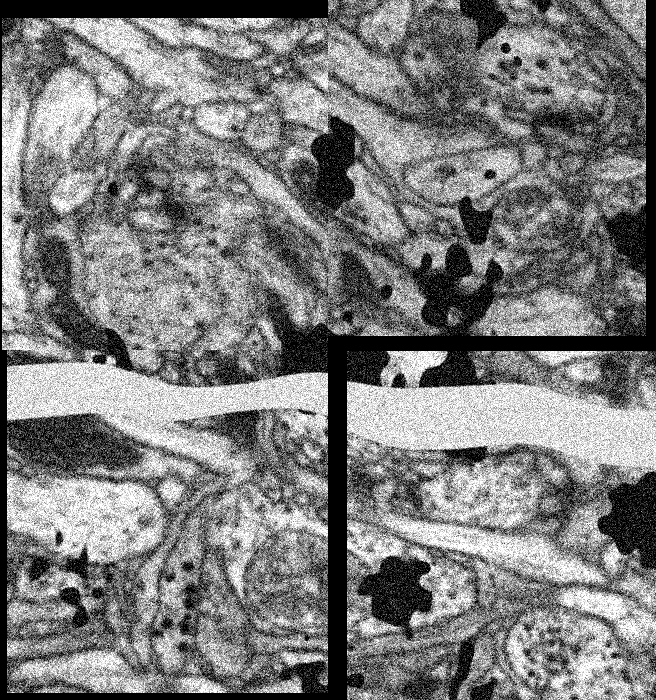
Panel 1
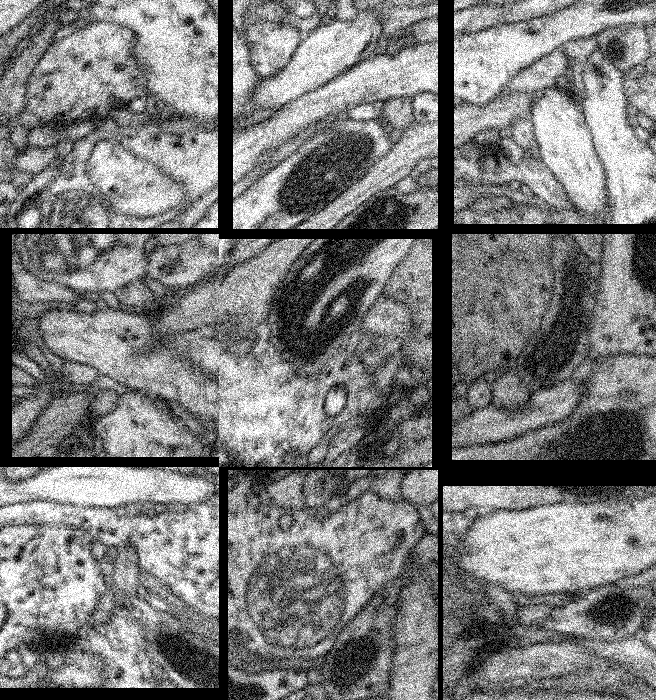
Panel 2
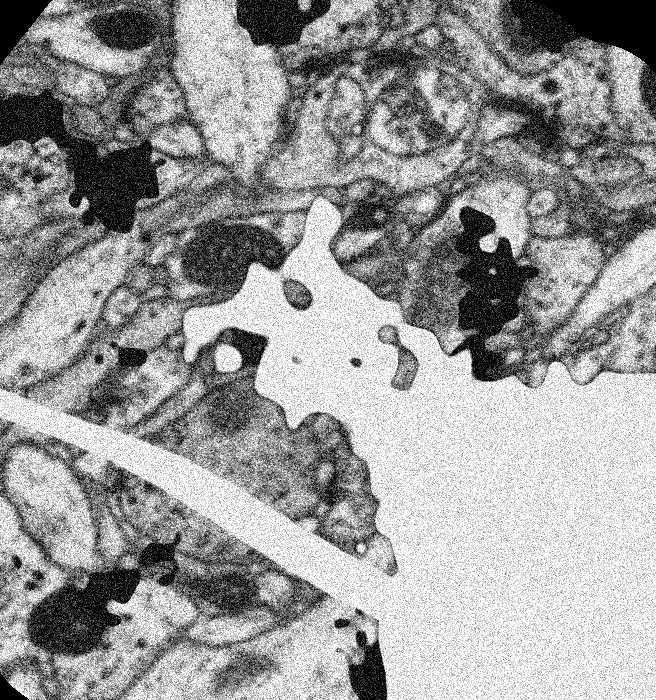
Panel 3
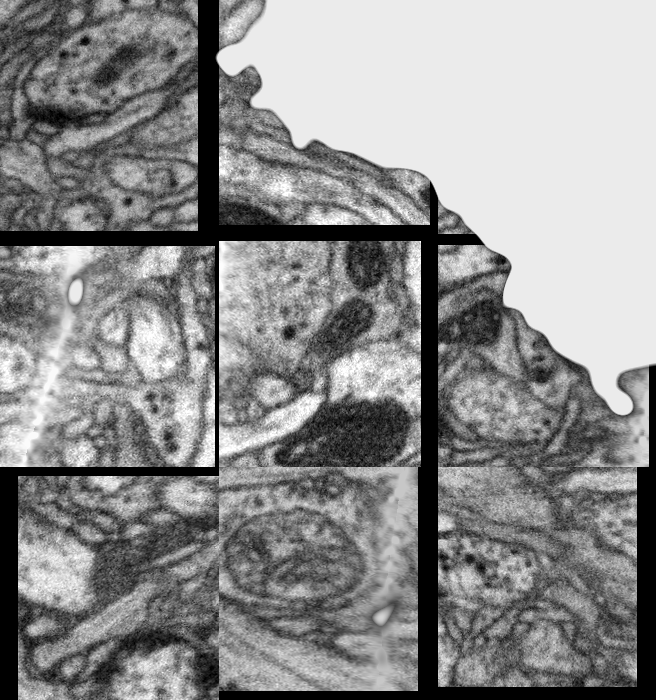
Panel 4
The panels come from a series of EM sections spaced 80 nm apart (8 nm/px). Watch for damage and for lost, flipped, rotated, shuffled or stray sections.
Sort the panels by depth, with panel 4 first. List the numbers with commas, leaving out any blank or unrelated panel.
4, 1, 2, 3

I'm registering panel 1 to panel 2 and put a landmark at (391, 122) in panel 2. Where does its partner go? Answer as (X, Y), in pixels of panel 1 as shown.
(263, 139)

